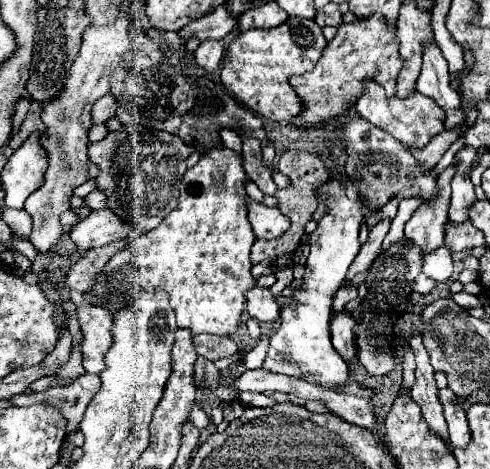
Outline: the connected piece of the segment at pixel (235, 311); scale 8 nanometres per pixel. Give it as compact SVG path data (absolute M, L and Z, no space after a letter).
M221 148L203 154L183 176L179 204L173 214L115 254L95 276L89 288L89 294L97 298L95 306L115 314L121 308L133 306L133 288L145 292L161 288L169 292L179 328L189 328L193 336L201 332L231 336L243 312L243 294L255 286L249 260L255 234L247 232L243 180L241 156L233 150Z

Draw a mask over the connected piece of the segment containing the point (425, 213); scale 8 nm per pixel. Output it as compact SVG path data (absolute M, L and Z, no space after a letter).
M449 166L447 170L441 172L441 188L437 200L433 200L433 204L421 204L405 226L405 236L409 238L411 244L415 244L421 250L423 256L441 248L443 244L443 236L445 236L443 228L449 218L447 210L451 198L449 180L453 178L453 172L455 166Z

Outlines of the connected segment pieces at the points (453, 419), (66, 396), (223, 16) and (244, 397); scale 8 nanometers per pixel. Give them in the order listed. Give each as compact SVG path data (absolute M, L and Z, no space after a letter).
M449 388L439 390L437 396L443 406L443 416L447 420L447 426L449 426L449 440L453 446L463 448L465 444L469 444L469 428L467 428L469 424L467 424L465 410L461 410L461 404L457 404L457 396Z
M85 373L75 378L69 386L59 386L59 388L51 388L51 390L35 392L31 395L21 393L14 395L10 402L18 407L42 402L53 404L67 418L67 422L69 422L67 428L69 428L69 432L73 432L79 428L81 416L83 416L89 400L97 394L100 385L101 381L98 375Z
M219 6L211 14L191 20L185 28L179 30L179 36L185 40L197 38L199 42L221 40L223 36L227 36L235 28L235 24L237 24L237 20L233 20L229 16L229 12L225 12L225 6Z
M242 392L239 397L242 404L248 407L271 407L277 404L273 398L260 392Z

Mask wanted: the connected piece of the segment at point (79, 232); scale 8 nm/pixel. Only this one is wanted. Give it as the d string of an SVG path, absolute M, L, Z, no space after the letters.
M103 208L103 210L91 210L91 214L73 228L71 238L81 250L89 250L105 246L115 240L123 240L129 236L131 230L133 224L121 220L109 208Z

